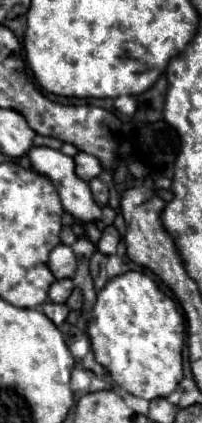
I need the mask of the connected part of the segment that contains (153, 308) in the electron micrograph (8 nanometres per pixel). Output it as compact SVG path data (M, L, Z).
M127 271L111 279L97 293L97 301L89 313L87 335L91 339L91 347L93 347L97 363L109 373L111 381L119 389L135 397L141 397L147 401L157 399L157 397L169 397L183 379L183 367L181 367L181 353L183 353L183 343L185 343L183 319L177 313L173 299L167 297L159 289L159 285L141 271Z

